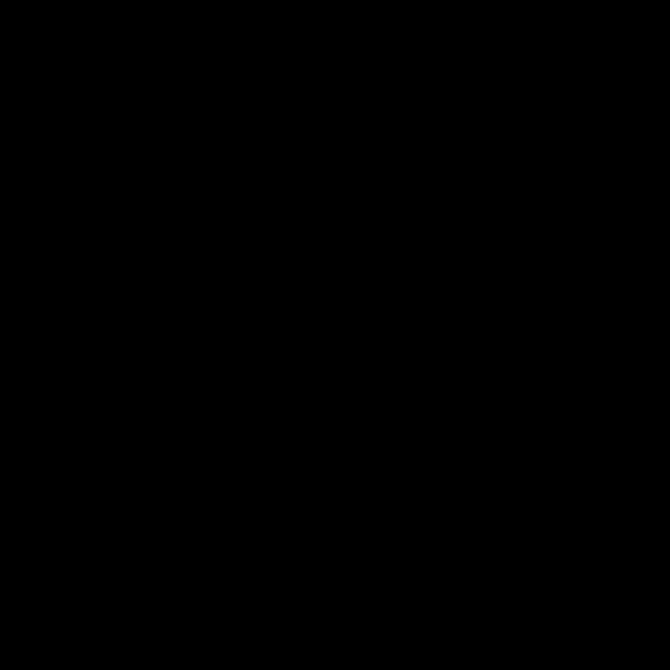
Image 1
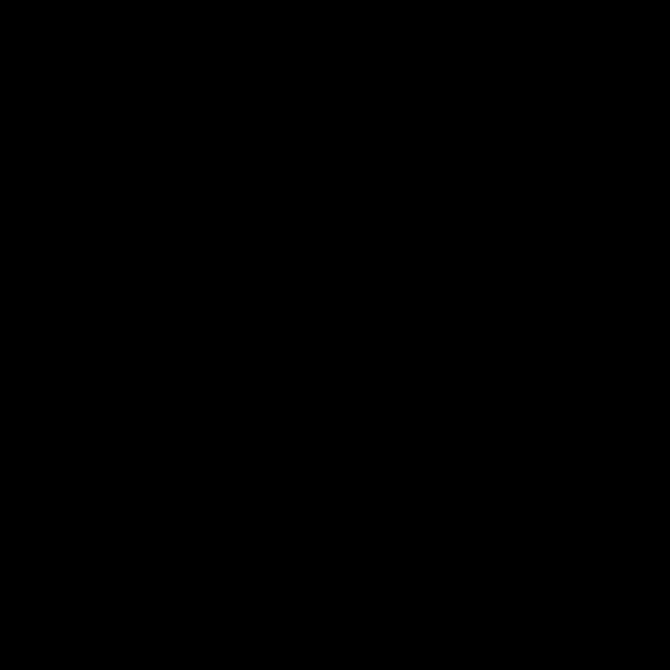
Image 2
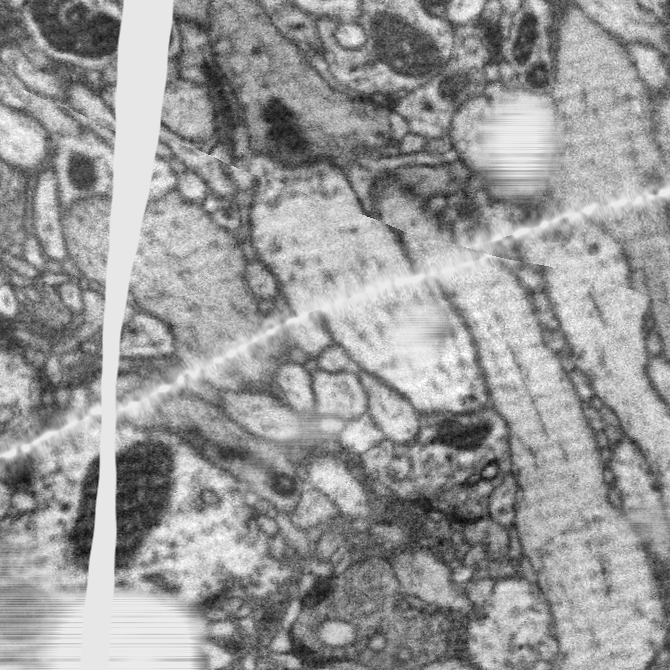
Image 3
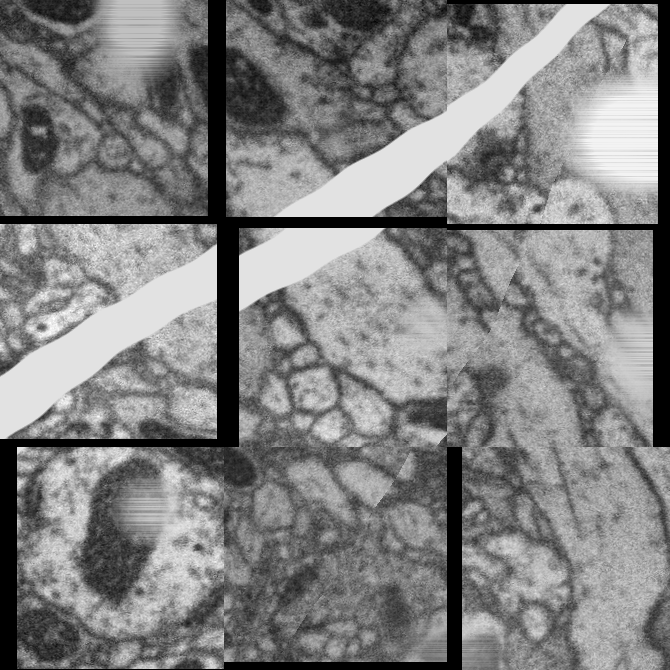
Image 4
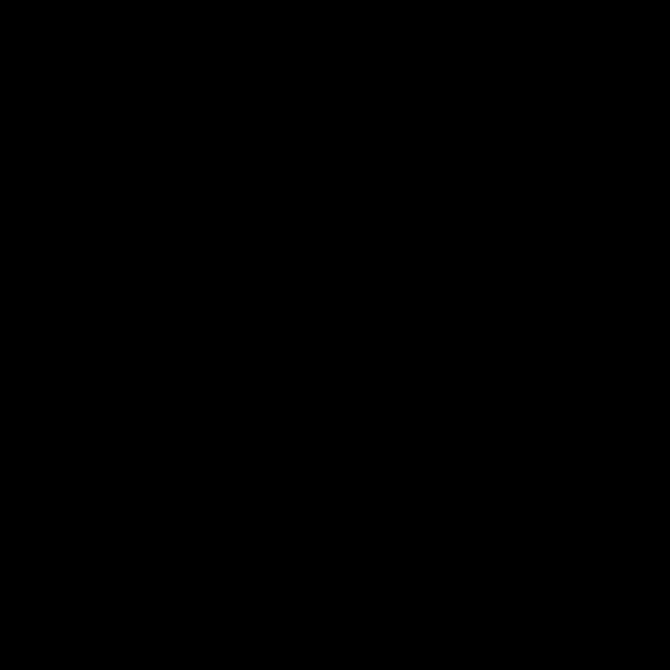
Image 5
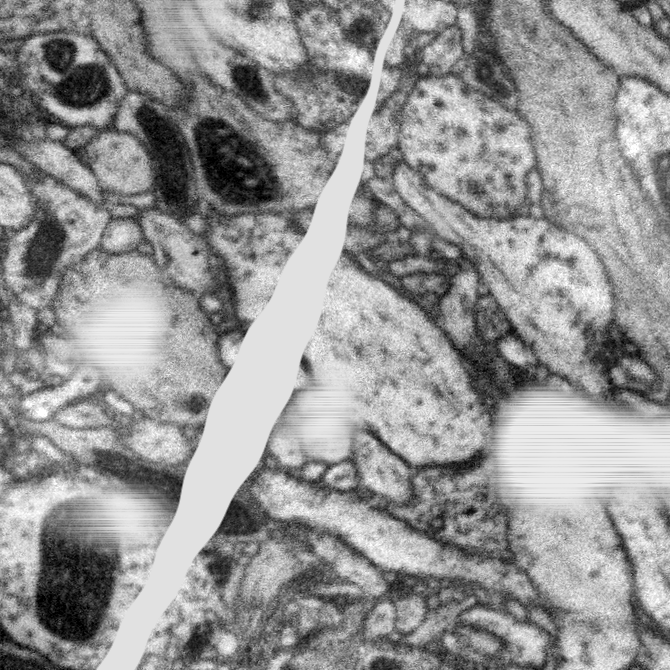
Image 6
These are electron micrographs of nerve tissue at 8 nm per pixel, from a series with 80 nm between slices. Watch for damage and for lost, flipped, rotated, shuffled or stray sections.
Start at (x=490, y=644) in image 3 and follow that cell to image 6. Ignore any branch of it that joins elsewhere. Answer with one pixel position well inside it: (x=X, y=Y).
(x=526, y=645)

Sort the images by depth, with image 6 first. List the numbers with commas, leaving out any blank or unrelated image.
6, 4, 3

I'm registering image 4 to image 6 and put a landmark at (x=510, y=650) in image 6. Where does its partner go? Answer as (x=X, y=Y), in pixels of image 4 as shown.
(x=527, y=584)

